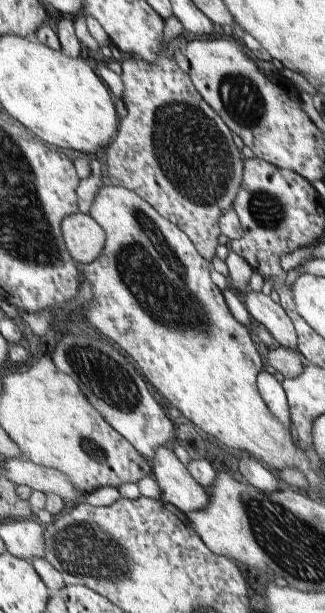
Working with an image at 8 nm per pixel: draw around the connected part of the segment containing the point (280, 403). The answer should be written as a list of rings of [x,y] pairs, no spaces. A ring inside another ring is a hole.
[[[267,371],[260,372],[258,388],[270,411],[291,431],[287,393],[282,382],[279,382],[279,380],[275,378],[275,375]]]

